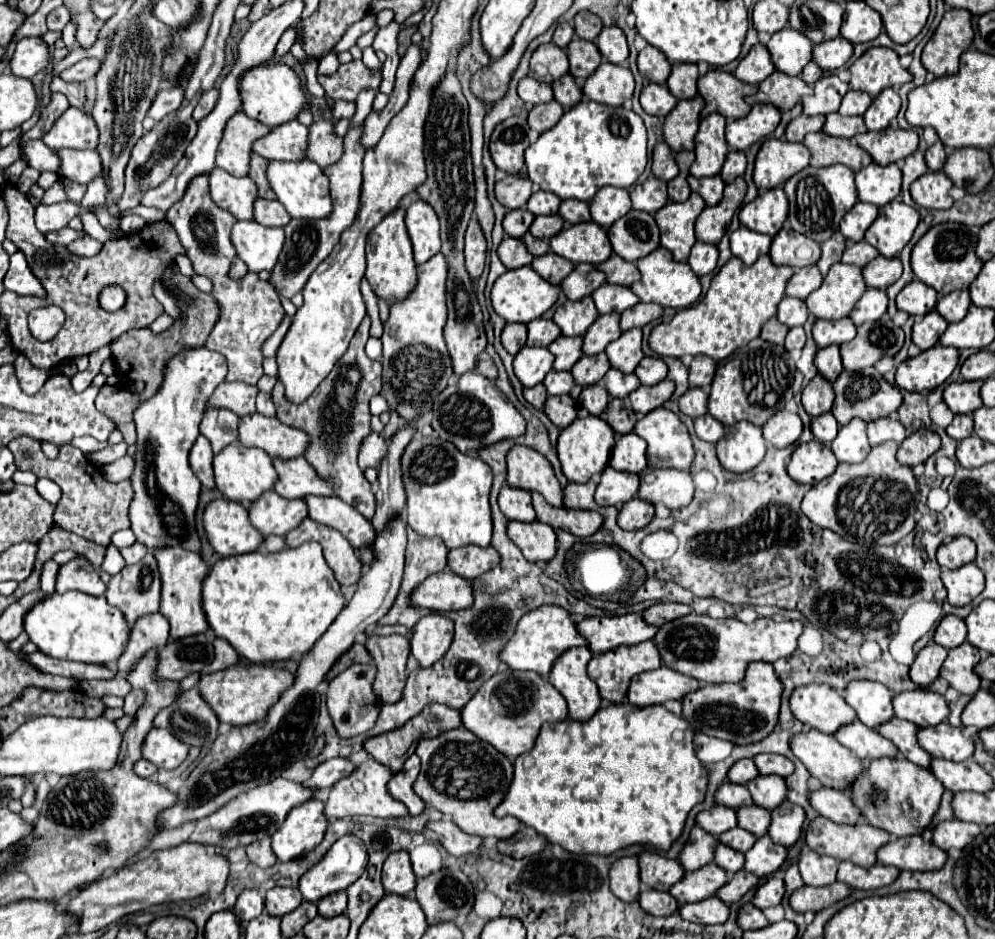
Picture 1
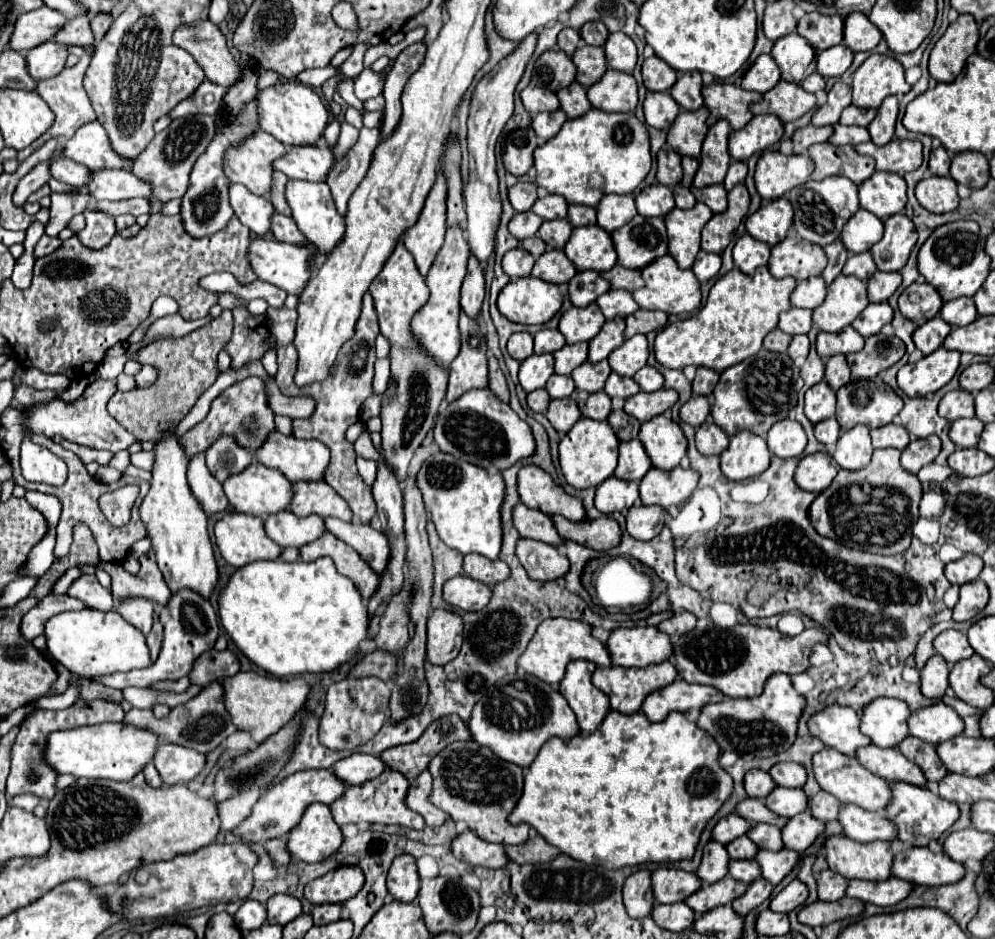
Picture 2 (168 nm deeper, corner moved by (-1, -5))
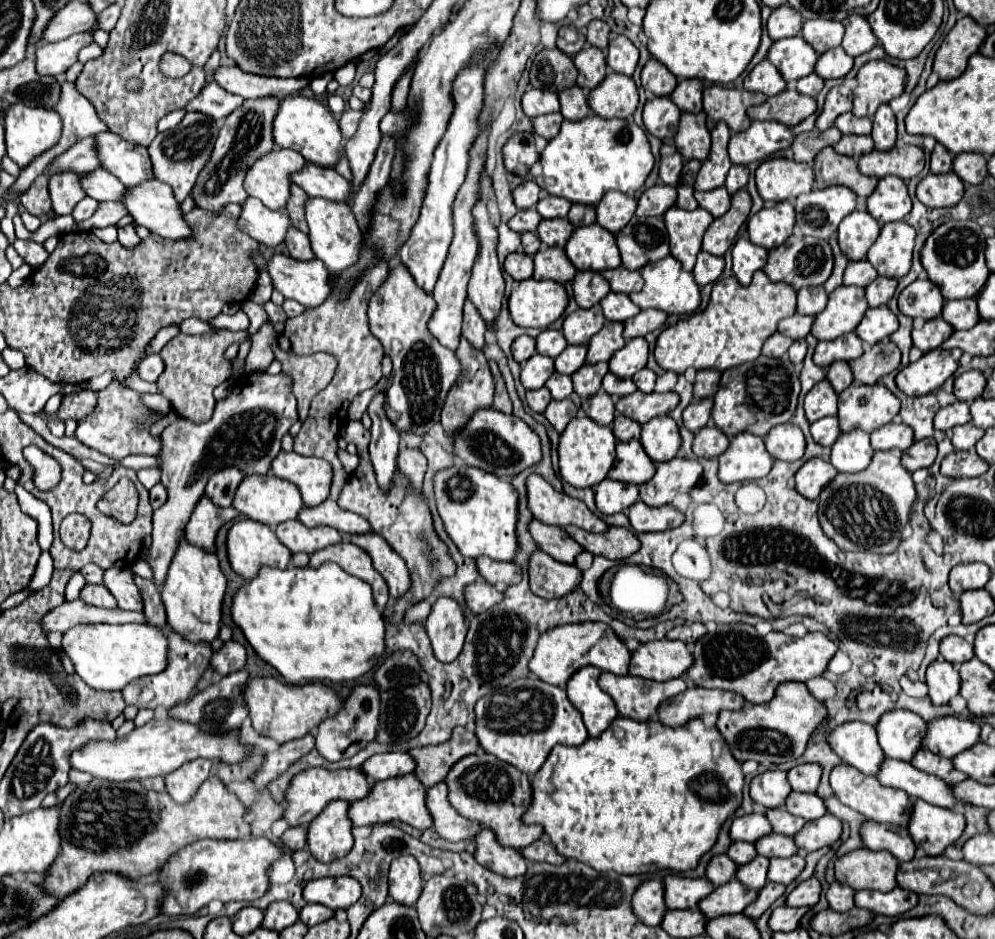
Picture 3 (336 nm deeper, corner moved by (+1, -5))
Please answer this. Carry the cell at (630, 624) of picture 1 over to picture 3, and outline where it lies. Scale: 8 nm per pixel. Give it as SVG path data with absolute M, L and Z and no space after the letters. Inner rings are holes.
M661 639L661 641L643 643L643 645L639 645L637 651L633 651L629 675L637 675L637 677L643 677L643 679L651 679L651 681L669 681L669 679L677 679L683 673L687 673L687 669L691 665L693 665L693 655L691 655L691 651L687 649L685 643Z

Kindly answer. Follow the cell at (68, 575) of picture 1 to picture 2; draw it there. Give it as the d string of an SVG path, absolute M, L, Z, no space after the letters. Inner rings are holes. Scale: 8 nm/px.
M81 575L79 579L75 579L75 583L71 583L71 587L67 589L67 595L83 601L87 607L95 607L101 611L113 609L111 591L103 589L95 575Z

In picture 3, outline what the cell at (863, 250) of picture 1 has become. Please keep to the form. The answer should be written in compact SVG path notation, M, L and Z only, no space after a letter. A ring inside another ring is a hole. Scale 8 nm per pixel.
M863 259L863 261L851 261L847 265L847 269L845 269L843 285L867 287L875 279L877 279L877 271L875 271L875 267L867 259Z

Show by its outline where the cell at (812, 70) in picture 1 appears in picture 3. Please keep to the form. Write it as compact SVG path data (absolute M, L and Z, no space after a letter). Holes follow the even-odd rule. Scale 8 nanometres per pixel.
M811 73L811 75L803 77L801 81L797 81L797 91L799 91L801 95L817 97L821 89L823 89L823 79L821 79L817 73Z

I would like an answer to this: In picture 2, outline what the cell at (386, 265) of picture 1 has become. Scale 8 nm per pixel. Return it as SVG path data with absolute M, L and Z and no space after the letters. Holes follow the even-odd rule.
M399 241L379 271L379 275L371 281L369 293L373 295L375 301L375 311L379 315L379 327L381 333L391 341L391 373L397 381L397 393L393 399L383 401L383 411L381 411L381 421L383 421L383 443L381 443L381 459L387 467L393 469L395 477L399 483L407 479L409 463L425 439L427 431L435 425L435 415L439 409L439 403L447 391L447 371L439 367L437 363L429 361L417 347L409 321L427 303L429 299L429 289L425 285L425 279L415 267L415 261L411 259L411 253Z

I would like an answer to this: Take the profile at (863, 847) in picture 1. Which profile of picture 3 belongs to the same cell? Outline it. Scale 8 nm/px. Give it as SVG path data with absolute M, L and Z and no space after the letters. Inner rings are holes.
M851 851L835 863L835 877L839 883L849 885L855 891L891 891L897 887L895 875L899 871L899 861L887 851Z

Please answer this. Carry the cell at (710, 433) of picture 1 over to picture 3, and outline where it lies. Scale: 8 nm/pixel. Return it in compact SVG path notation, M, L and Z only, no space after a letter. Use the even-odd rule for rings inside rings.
M703 427L695 433L693 441L693 453L697 457L719 457L729 447L729 439L717 429L717 427Z

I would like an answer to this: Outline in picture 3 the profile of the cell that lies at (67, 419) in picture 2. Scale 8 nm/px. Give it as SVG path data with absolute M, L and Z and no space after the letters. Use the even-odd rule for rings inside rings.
M111 383L99 393L99 403L93 415L89 415L89 419L77 425L75 437L87 447L101 451L115 461L121 461L127 455L157 455L161 451L161 439L151 435L151 427L163 417L163 413L143 405L141 393Z

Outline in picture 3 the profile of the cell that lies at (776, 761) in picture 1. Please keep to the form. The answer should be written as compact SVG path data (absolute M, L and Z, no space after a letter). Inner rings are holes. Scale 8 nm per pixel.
M815 763L807 765L797 765L789 771L789 783L793 791L803 791L803 793L815 793L821 781L821 767Z

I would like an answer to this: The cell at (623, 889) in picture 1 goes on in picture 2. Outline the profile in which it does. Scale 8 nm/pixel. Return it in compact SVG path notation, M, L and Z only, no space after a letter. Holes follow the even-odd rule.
M637 871L629 875L623 883L623 903L631 917L647 917L653 909L653 891L651 891L651 873Z

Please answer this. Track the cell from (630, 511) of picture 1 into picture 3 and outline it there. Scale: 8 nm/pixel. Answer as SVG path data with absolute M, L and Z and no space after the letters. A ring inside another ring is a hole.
M637 501L629 507L629 521L637 533L667 531L679 527L685 521L685 515L673 505L649 507L643 501Z

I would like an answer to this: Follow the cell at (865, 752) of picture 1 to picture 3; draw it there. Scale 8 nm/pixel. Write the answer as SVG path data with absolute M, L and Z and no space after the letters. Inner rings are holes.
M885 759L877 779L887 787L905 791L911 799L923 799L937 807L953 809L959 803L959 799L951 791L951 785L937 779L935 775L915 769L911 763Z

